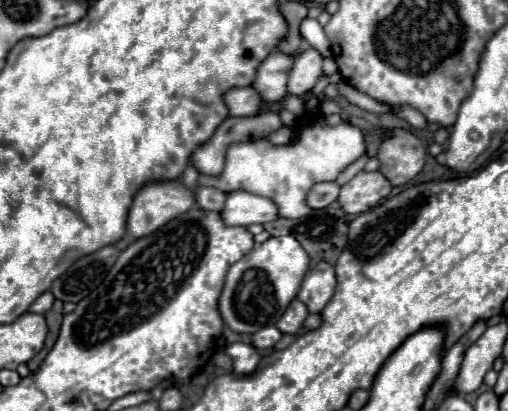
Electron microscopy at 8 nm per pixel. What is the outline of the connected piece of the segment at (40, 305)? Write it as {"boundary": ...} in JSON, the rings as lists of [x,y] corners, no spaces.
{"boundary":[[[44,292],[44,294],[40,294],[40,296],[34,300],[34,304],[30,306],[30,312],[44,314],[44,312],[48,312],[48,310],[52,308],[52,302],[54,302],[52,292]]]}

